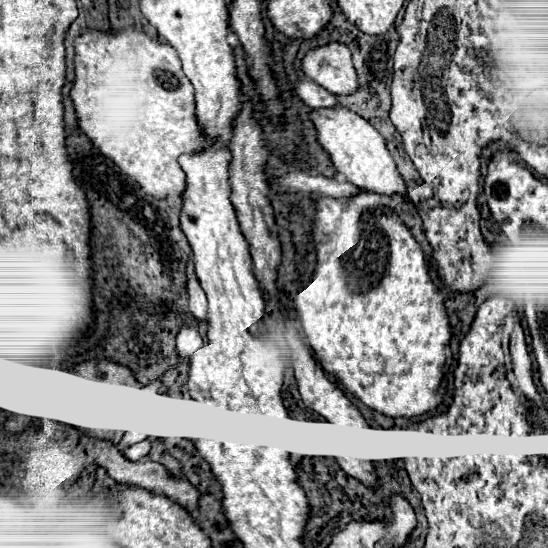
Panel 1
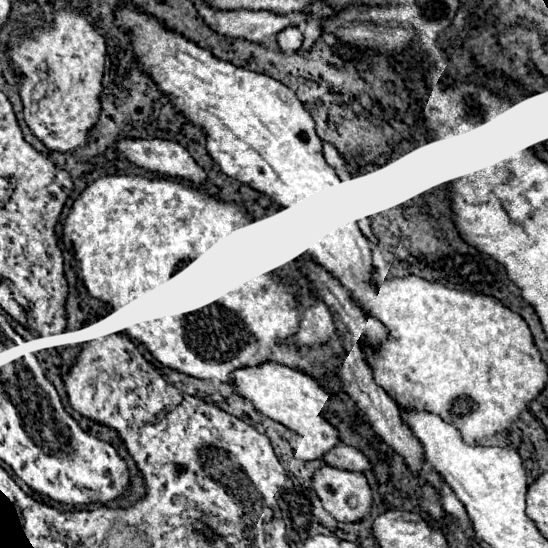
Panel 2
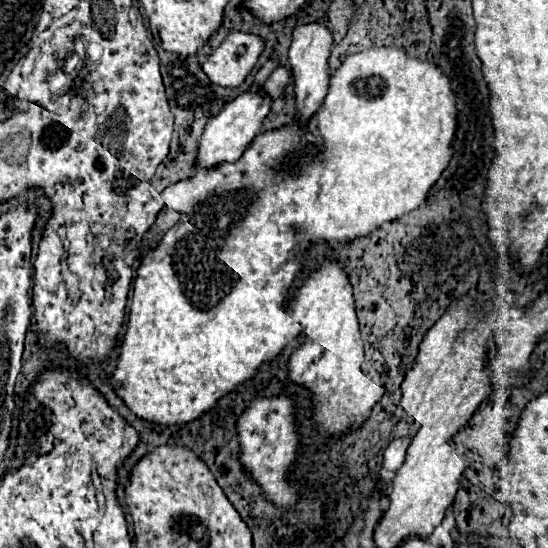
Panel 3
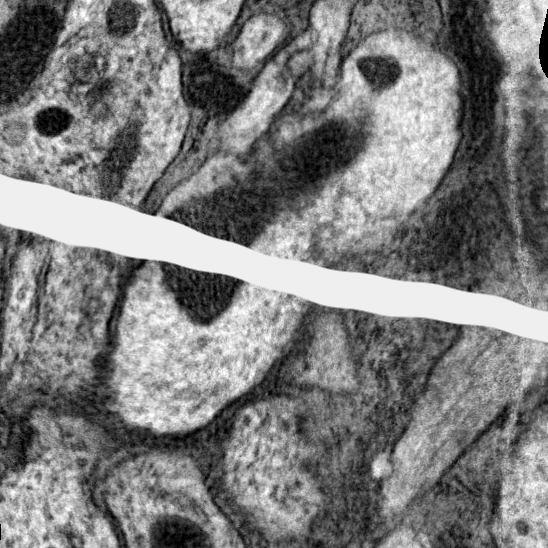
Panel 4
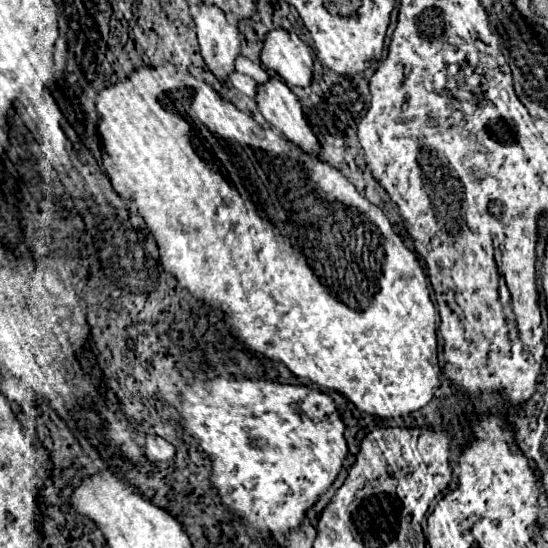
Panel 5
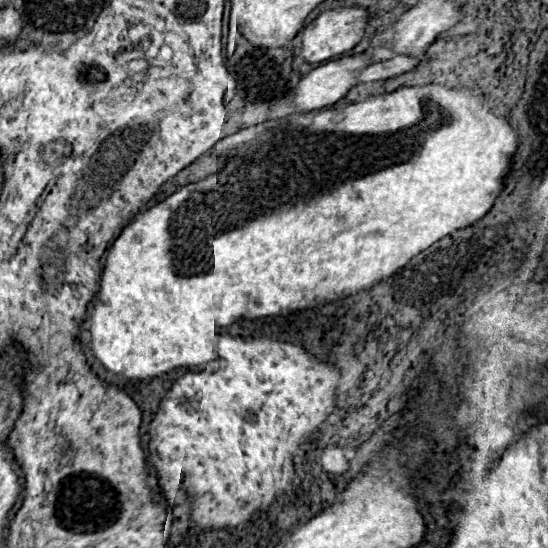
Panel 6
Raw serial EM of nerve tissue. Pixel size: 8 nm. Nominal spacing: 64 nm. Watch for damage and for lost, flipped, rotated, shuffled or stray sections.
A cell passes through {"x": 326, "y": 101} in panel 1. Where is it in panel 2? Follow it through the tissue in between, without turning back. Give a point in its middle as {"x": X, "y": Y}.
{"x": 343, "y": 456}

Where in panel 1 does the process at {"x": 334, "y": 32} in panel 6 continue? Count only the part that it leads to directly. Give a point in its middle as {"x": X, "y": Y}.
{"x": 331, "y": 65}

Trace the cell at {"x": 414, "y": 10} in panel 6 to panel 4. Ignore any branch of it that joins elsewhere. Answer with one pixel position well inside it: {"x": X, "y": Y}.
{"x": 330, "y": 17}

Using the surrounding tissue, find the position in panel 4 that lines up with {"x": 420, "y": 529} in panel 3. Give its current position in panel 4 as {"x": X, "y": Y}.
{"x": 402, "y": 535}

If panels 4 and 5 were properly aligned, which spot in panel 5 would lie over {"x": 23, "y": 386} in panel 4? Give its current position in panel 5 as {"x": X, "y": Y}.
{"x": 511, "y": 367}

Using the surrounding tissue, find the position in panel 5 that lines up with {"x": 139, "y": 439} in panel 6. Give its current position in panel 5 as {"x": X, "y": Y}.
{"x": 358, "y": 459}

